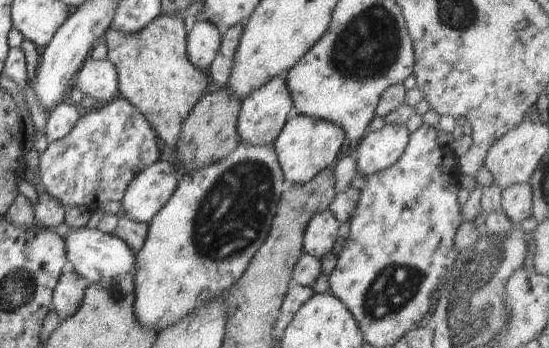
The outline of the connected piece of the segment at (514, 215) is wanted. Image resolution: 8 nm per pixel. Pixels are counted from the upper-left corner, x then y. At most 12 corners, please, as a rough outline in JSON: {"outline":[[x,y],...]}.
{"outline":[[529,183],[502,188],[501,211],[519,226],[532,215]]}

